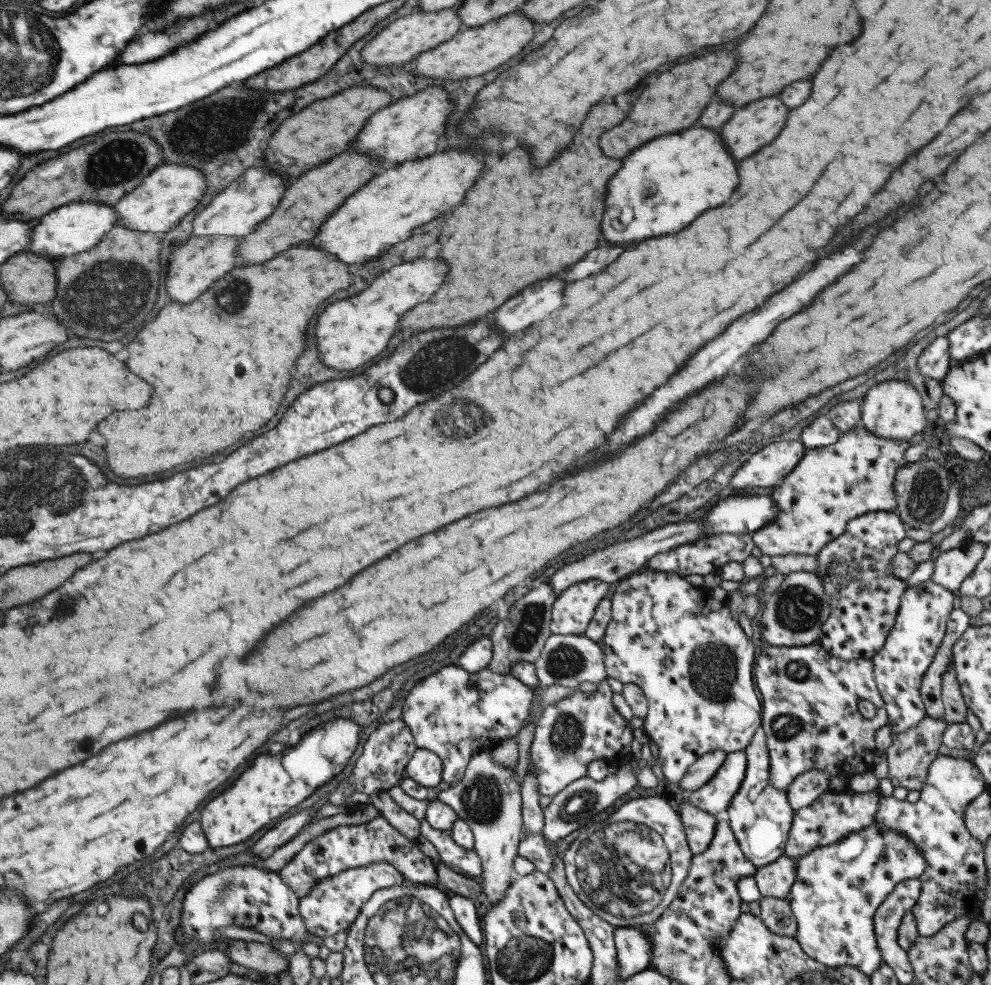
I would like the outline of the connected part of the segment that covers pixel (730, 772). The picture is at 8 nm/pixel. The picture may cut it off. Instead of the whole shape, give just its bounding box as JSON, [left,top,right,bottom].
[684,750,746,815]

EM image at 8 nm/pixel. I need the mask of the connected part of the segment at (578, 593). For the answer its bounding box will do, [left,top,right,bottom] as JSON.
[550,581,613,635]

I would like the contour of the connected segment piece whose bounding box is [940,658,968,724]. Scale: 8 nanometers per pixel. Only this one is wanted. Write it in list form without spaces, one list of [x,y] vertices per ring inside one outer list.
[[[952,658],[941,675],[940,699],[943,705],[942,718],[947,724],[966,722],[966,707],[955,677]]]

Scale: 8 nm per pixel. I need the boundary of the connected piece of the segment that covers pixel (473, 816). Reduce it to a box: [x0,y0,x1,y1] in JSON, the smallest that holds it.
[433,749,523,905]

